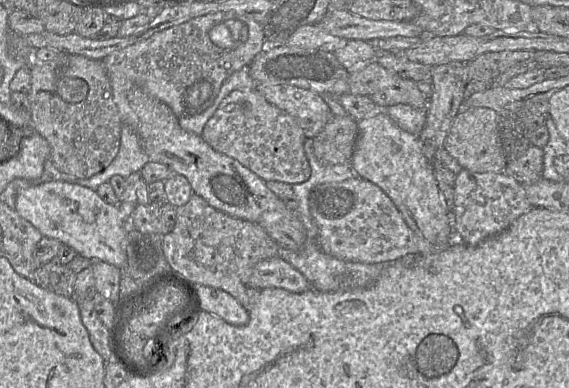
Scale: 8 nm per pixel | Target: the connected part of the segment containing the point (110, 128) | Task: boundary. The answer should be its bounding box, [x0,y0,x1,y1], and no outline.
[27,54,122,179]

